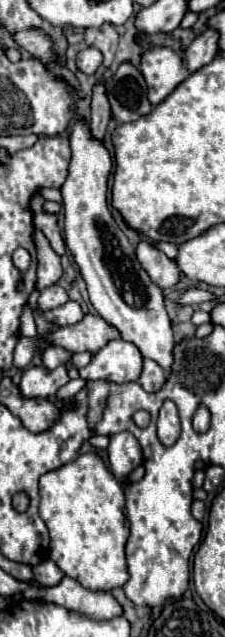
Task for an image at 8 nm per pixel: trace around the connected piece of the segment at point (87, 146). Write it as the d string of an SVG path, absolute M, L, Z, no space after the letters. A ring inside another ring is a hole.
M71 120L69 142L69 176L61 186L65 208L63 232L65 244L73 254L83 280L87 282L89 300L99 316L119 330L123 340L133 342L143 358L159 362L165 374L171 374L175 340L171 332L171 320L163 304L163 292L151 282L147 272L137 262L135 248L119 230L119 224L107 204L107 180L113 168L111 154L105 144L91 134L91 128L85 120Z

